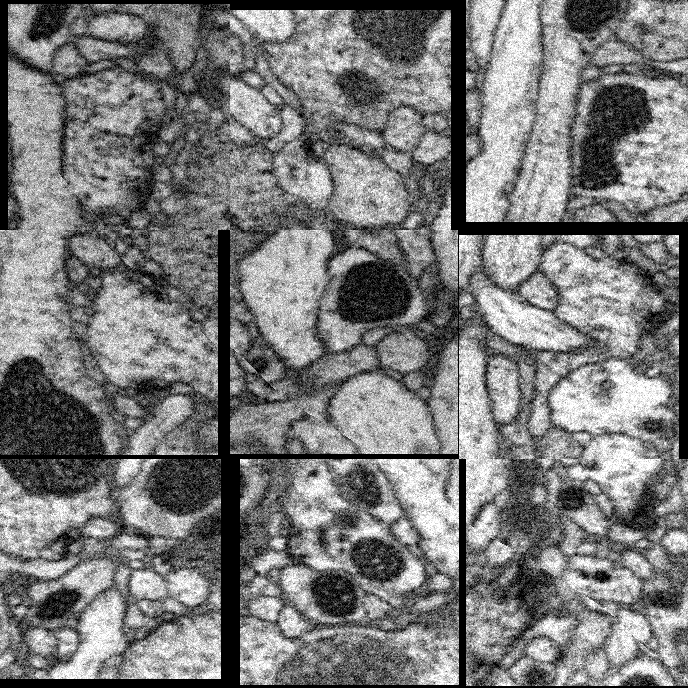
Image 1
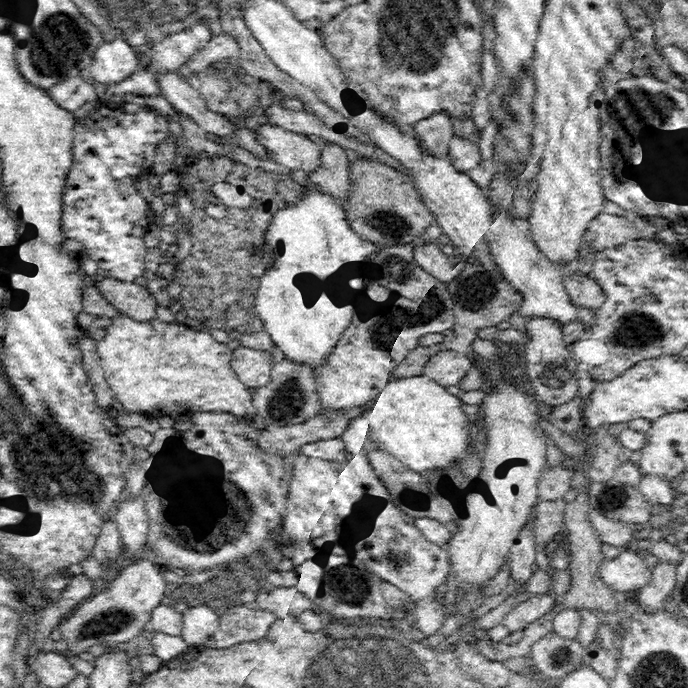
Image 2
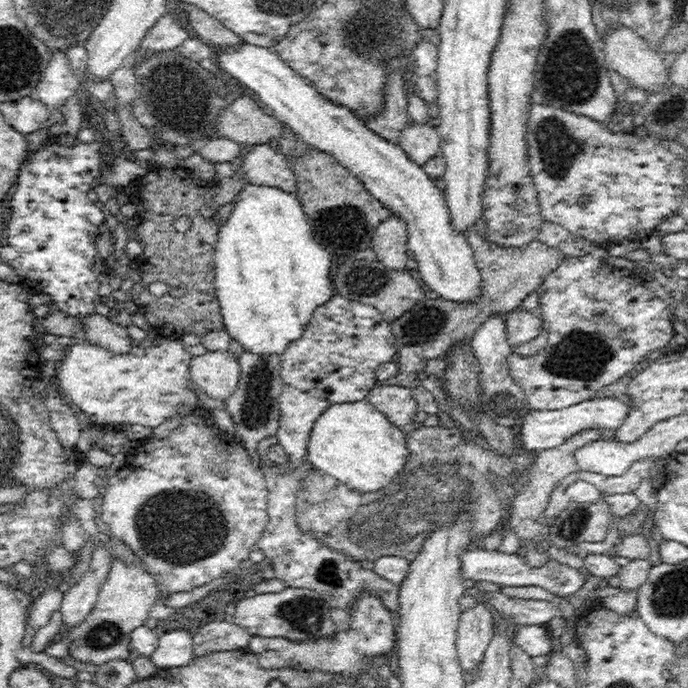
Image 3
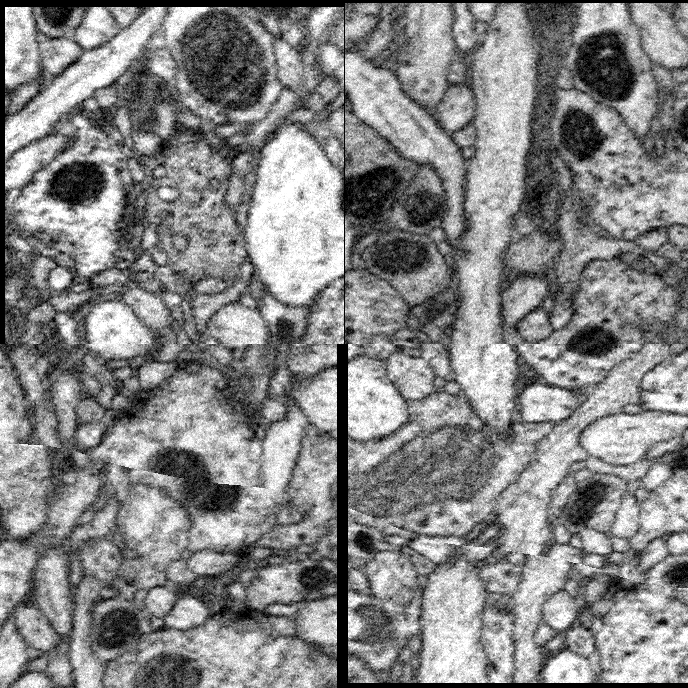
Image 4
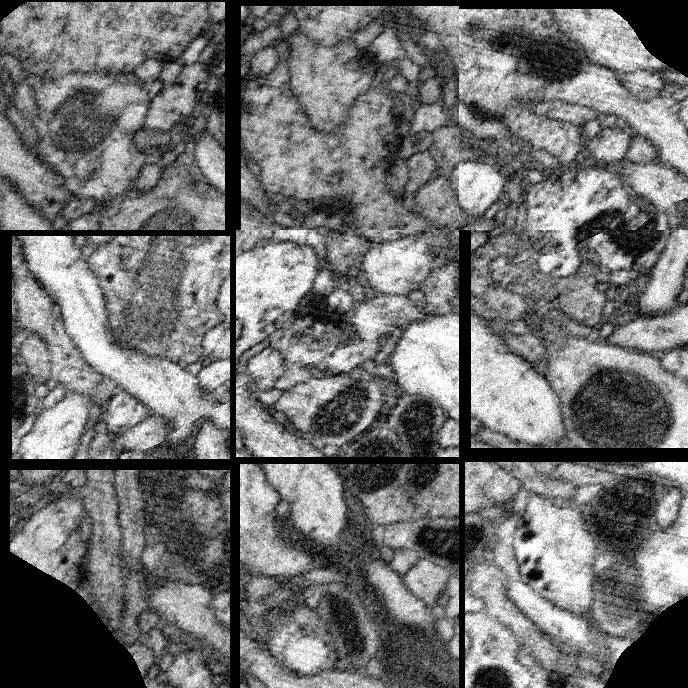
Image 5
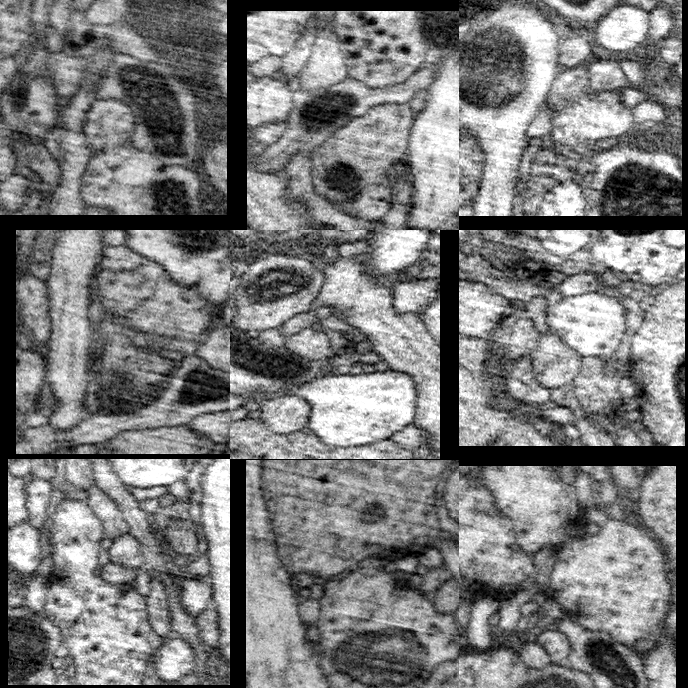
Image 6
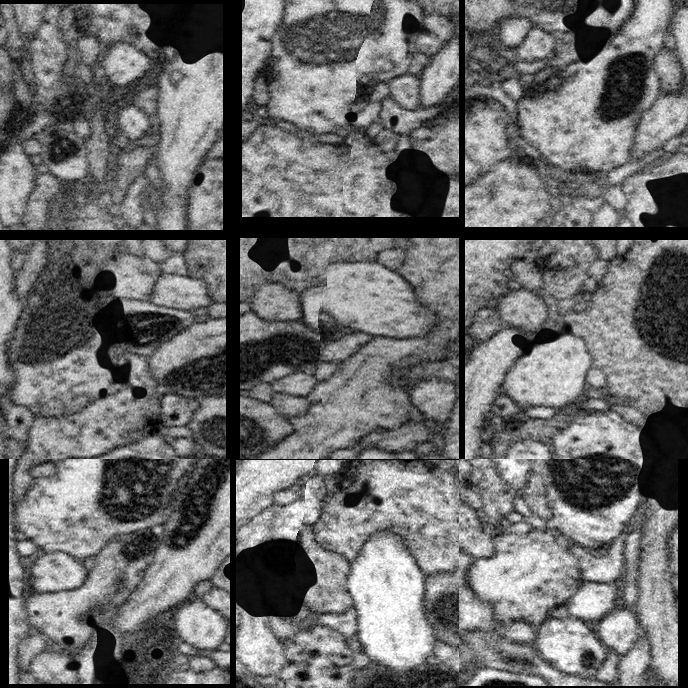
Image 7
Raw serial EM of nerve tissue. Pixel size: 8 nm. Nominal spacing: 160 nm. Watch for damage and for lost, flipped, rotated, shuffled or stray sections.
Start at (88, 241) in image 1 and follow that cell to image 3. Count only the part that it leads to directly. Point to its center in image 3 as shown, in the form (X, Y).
(99, 330)

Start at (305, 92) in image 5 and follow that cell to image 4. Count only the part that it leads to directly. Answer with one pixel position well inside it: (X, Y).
(156, 526)

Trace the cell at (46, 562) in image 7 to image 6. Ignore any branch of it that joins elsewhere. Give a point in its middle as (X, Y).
(107, 123)

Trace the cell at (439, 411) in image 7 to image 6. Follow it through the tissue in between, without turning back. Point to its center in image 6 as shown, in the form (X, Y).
(471, 309)

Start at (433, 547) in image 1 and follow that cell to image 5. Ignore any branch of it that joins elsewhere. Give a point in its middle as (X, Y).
(260, 288)

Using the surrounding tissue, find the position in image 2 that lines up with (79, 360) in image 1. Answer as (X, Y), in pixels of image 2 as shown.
(93, 389)

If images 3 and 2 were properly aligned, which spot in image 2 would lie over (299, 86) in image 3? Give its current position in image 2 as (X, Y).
(351, 77)

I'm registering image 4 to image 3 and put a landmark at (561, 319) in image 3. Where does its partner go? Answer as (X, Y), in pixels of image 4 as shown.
(578, 307)

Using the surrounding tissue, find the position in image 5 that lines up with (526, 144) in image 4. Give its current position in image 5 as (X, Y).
(348, 584)

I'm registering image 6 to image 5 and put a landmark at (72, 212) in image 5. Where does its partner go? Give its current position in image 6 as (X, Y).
(312, 593)

